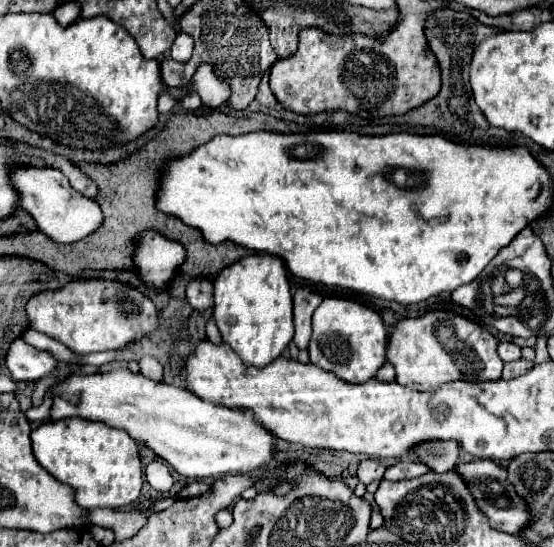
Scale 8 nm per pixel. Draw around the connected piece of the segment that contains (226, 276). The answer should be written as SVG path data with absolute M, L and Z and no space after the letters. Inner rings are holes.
M248 255L228 265L214 281L212 317L220 329L222 341L228 343L244 363L266 367L282 355L294 335L292 295L284 263L274 255Z

